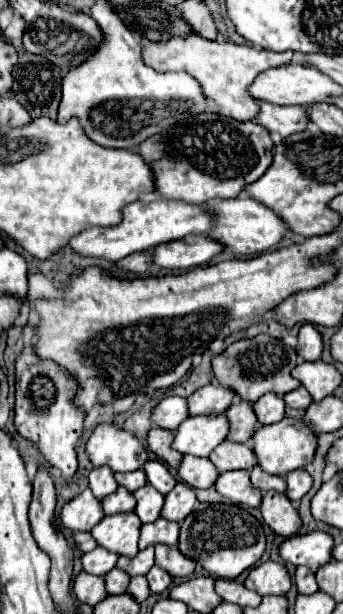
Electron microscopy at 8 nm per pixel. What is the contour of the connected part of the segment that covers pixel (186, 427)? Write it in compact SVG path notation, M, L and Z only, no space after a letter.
M224 413L188 417L176 429L172 447L184 455L208 457L222 441L226 441L228 429L230 421Z

